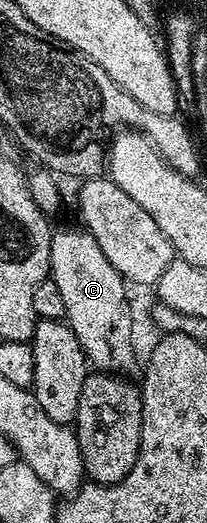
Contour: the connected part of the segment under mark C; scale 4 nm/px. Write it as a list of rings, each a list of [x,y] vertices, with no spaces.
[[[85,228],[55,232],[50,242],[50,273],[62,300],[64,320],[80,339],[89,364],[98,371],[126,375],[134,365],[134,317],[126,302],[127,282],[112,267]]]

